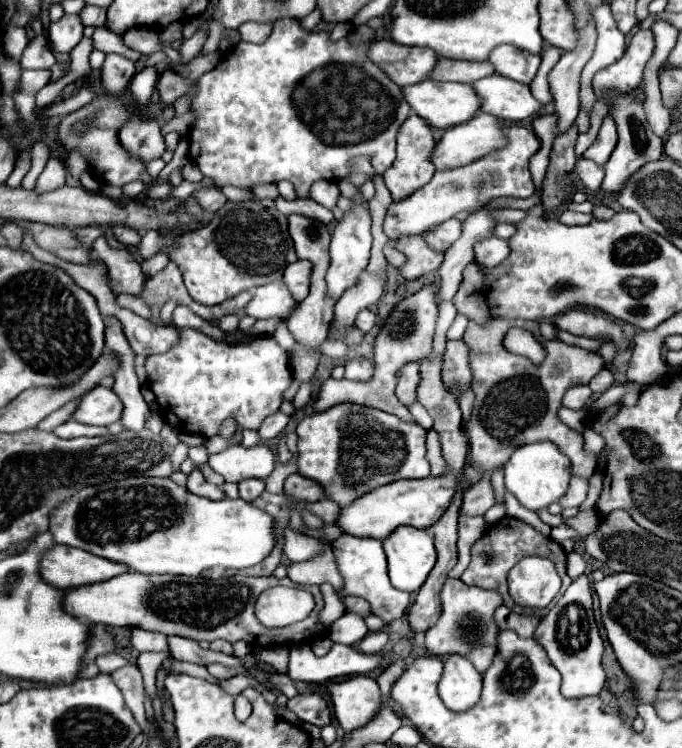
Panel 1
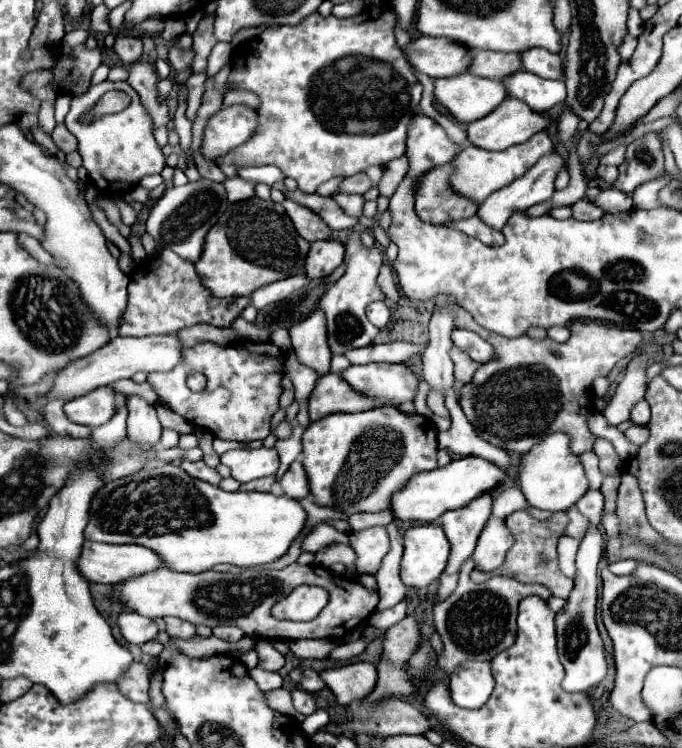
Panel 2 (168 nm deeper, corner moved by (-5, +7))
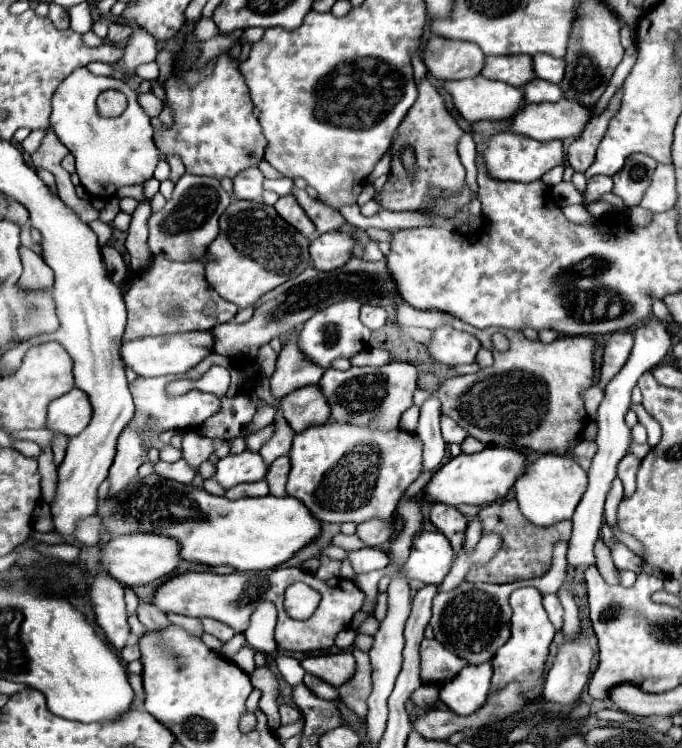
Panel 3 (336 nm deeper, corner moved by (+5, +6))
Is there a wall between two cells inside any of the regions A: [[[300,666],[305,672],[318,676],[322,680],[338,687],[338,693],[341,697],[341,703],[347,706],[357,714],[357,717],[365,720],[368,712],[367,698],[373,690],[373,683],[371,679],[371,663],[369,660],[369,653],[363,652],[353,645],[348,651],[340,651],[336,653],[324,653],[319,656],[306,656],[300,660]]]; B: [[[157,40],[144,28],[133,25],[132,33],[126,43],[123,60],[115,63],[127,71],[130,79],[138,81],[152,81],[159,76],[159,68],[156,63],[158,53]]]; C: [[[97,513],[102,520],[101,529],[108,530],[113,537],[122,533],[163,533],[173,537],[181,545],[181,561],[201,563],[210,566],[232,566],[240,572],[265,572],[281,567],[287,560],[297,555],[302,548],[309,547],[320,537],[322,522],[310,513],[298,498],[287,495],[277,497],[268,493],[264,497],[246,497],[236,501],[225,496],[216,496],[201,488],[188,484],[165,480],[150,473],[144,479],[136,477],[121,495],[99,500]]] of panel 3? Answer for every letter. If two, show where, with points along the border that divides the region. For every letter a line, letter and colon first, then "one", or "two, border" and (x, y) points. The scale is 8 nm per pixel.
A: two, border (350, 649), (355, 660), (355, 668), (349, 678), (338, 687)
B: two, border (154, 61), (138, 65), (134, 71), (135, 77)
C: one

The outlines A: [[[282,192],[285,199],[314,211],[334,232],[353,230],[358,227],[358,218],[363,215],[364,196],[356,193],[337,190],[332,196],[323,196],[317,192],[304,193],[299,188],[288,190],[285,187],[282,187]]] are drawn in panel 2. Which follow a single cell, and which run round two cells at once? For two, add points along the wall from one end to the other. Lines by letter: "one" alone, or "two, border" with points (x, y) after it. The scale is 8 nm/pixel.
A: two, border (332, 196), (348, 214), (357, 218)

